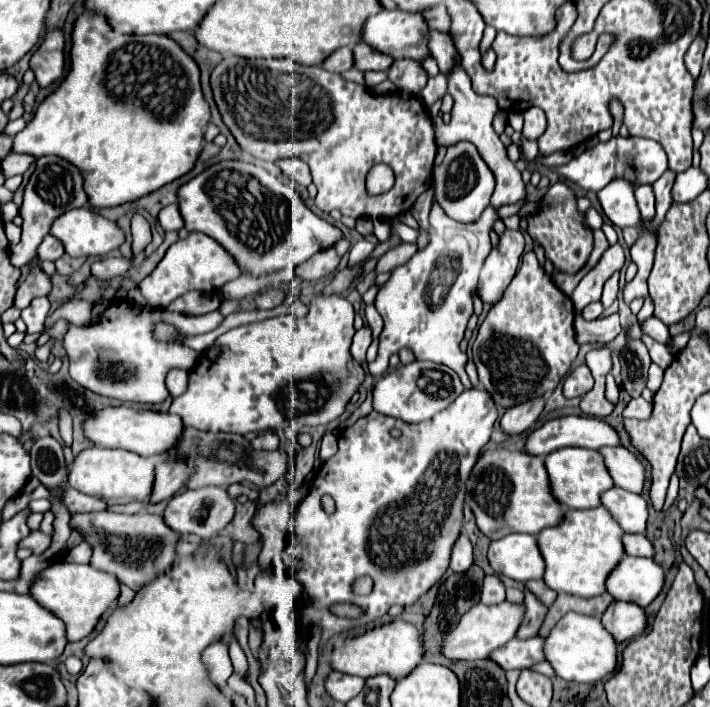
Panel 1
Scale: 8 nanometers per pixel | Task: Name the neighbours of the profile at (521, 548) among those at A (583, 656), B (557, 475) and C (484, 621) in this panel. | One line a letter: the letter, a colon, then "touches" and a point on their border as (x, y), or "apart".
A: apart
B: apart
C: apart

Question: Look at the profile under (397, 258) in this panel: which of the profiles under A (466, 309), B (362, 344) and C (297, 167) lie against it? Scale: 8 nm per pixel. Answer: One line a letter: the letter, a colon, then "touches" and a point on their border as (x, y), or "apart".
A: touches (405, 263)
B: apart
C: apart

